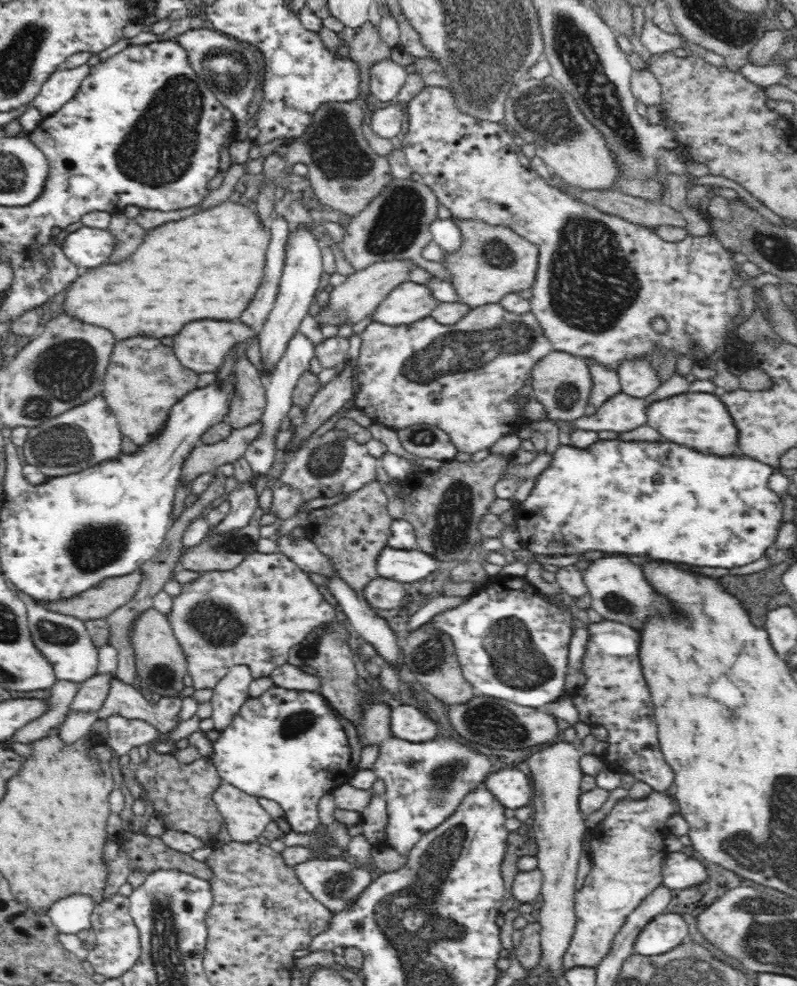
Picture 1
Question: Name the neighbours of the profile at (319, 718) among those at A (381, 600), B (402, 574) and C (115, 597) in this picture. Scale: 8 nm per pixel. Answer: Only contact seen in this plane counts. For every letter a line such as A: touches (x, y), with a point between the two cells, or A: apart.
A: apart
B: apart
C: apart

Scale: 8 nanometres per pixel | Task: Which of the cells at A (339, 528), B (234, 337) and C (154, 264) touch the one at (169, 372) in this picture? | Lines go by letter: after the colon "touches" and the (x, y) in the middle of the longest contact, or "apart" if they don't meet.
A: apart
B: touches (182, 363)
C: touches (139, 335)

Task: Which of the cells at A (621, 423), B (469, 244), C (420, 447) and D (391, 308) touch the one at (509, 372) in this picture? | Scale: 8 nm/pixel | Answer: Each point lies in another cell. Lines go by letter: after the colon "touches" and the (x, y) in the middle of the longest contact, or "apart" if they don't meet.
A: apart
B: touches (484, 304)
C: touches (437, 427)
D: touches (400, 323)

